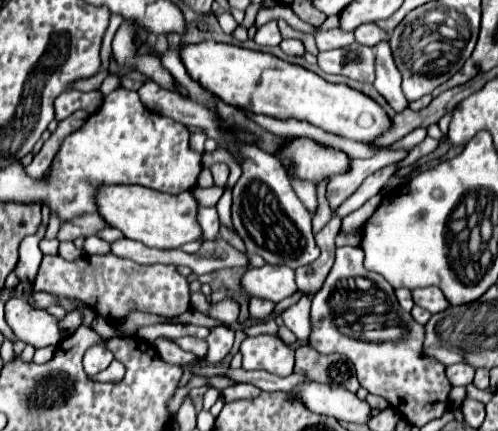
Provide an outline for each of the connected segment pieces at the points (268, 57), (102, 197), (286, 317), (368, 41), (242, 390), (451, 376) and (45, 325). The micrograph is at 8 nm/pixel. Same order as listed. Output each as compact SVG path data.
M202 41L196 45L184 45L180 57L192 79L196 79L208 91L218 93L224 103L244 111L262 113L276 119L308 121L326 133L360 141L364 145L374 143L392 127L388 113L366 93L356 91L344 83L328 83L318 73L282 61L272 53L216 41Z
M112 185L100 189L98 207L100 215L110 223L110 227L120 229L128 239L140 241L148 247L178 249L184 243L202 239L202 227L198 223L198 201L192 191L170 195L142 185Z
M302 295L298 303L290 305L288 309L282 311L282 321L284 325L298 337L298 339L308 339L310 333L310 317L308 317L308 309L310 309L310 297Z
M364 23L364 25L360 25L354 31L354 35L356 35L356 41L360 45L366 45L366 47L372 47L372 45L376 45L382 39L388 39L388 33L384 33L376 23Z
M238 383L234 387L222 389L222 393L226 395L226 401L234 401L234 399L254 399L262 393L262 389L258 389L252 383Z
M458 363L458 365L448 365L446 367L446 377L452 385L468 385L474 379L474 369L466 363Z
M16 297L6 303L6 323L18 339L32 343L36 349L58 345L62 339L60 335L54 335L58 331L58 319L54 315Z

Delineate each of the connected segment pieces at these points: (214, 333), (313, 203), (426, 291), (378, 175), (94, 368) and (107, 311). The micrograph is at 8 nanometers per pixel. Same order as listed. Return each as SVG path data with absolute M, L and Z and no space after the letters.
M212 327L210 335L206 337L208 353L204 355L204 363L220 363L234 345L234 331L224 327Z
M292 179L292 185L294 185L294 191L298 195L298 199L304 203L304 207L314 215L316 209L318 209L318 197L316 197L316 187L308 181L298 181L298 179Z
M424 287L424 289L414 289L412 291L412 297L414 297L414 303L420 305L422 309L430 311L430 313L440 313L444 309L450 307L448 299L444 297L444 293L436 287Z
M398 163L388 165L388 167L384 167L384 169L376 171L376 173L372 173L372 175L360 185L360 189L358 189L348 201L344 201L344 205L340 205L340 209L336 211L336 217L346 217L346 215L350 215L352 211L360 209L368 199L372 199L376 193L380 193L380 189L386 185L386 181L388 181L396 171L398 171Z
M100 345L90 347L84 355L84 370L88 376L95 375L104 371L112 363L112 359L114 359L114 355L108 349L104 349Z
M44 255L38 277L34 281L36 291L48 291L58 297L74 297L88 303L94 311L106 315L108 321L124 317L130 309L176 317L190 309L190 293L186 277L176 273L172 265L138 265L128 259L108 255L86 255L78 261L66 261L60 255Z

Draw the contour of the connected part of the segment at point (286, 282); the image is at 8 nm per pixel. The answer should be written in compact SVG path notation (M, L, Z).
M286 265L250 267L240 277L240 287L250 297L268 299L272 303L278 303L298 291L296 283L294 283L294 271Z

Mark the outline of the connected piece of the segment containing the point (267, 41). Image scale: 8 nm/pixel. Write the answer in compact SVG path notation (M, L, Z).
M268 21L266 25L262 25L262 27L256 31L254 41L256 41L258 45L268 45L268 47L278 45L278 43L282 41L282 35L280 35L280 29L278 29L276 21Z

